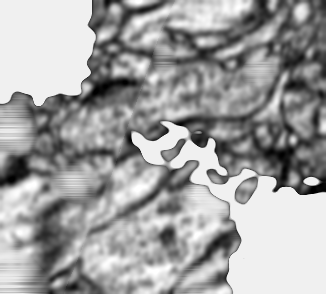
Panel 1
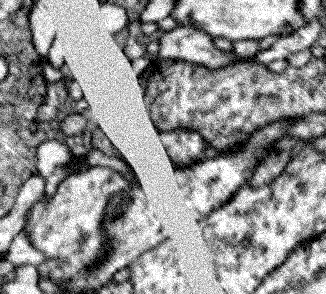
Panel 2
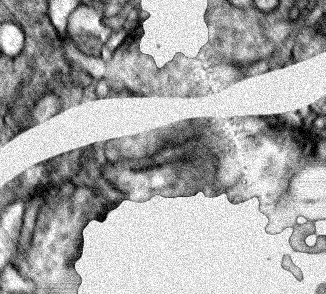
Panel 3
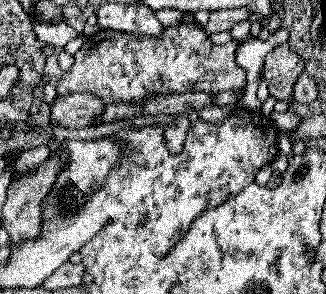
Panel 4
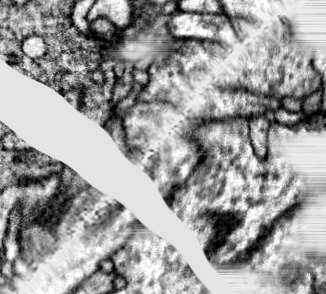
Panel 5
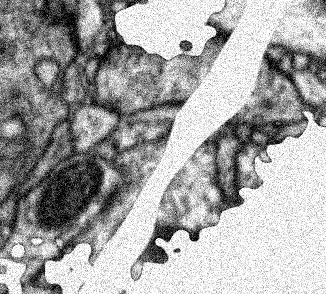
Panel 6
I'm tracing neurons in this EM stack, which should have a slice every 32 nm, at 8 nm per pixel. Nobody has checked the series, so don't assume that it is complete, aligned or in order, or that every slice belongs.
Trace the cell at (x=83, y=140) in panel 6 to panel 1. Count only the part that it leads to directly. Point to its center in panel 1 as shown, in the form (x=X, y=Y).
(x=100, y=171)

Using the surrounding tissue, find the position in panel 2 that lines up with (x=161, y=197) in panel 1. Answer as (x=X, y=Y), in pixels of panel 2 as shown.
(x=241, y=202)

